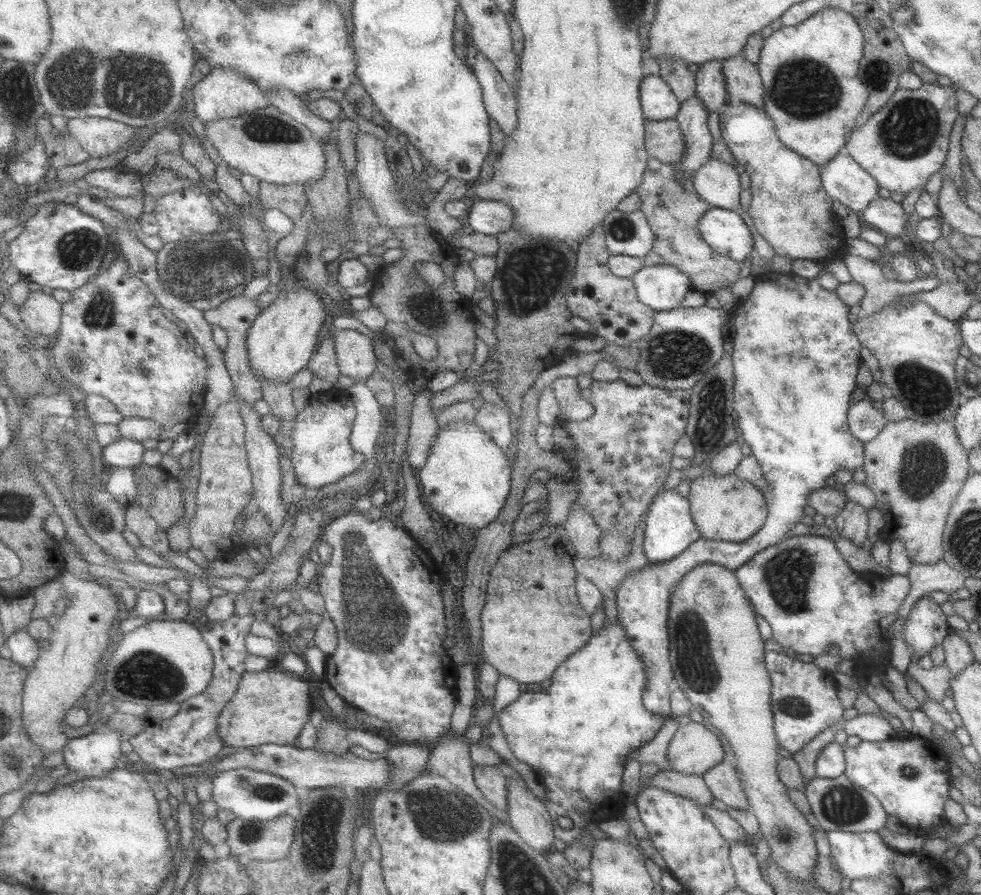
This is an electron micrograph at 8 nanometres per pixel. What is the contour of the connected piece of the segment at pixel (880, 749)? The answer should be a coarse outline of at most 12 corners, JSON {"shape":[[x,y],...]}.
{"shape":[[844,747],[845,775],[912,832],[948,823],[942,749]]}

